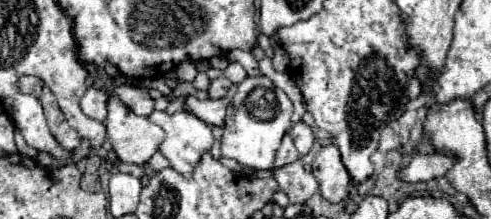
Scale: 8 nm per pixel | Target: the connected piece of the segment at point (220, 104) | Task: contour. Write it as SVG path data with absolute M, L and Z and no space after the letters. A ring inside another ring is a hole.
M231 86L229 92L223 98L219 98L219 100L211 100L211 98L199 100L195 96L187 96L187 100L185 100L185 112L195 114L205 124L221 126L223 124L223 118L225 118L225 110L231 104L231 98L235 94L235 88L237 86Z

